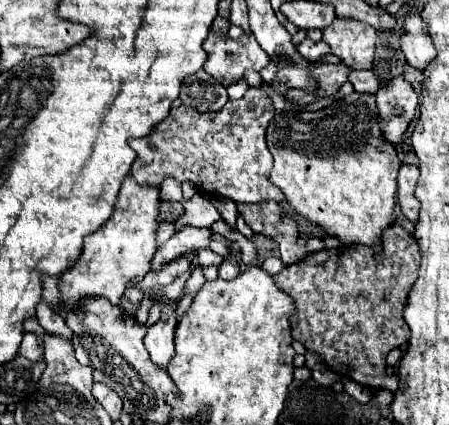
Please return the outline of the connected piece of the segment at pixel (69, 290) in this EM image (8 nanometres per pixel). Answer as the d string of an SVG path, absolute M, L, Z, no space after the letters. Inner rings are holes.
M126 177L114 205L114 213L100 227L100 231L84 239L84 249L76 265L60 279L62 309L52 307L60 313L80 313L82 301L88 297L104 297L112 305L120 305L128 283L138 283L150 271L150 259L156 253L156 231L158 231L158 189L142 189Z

